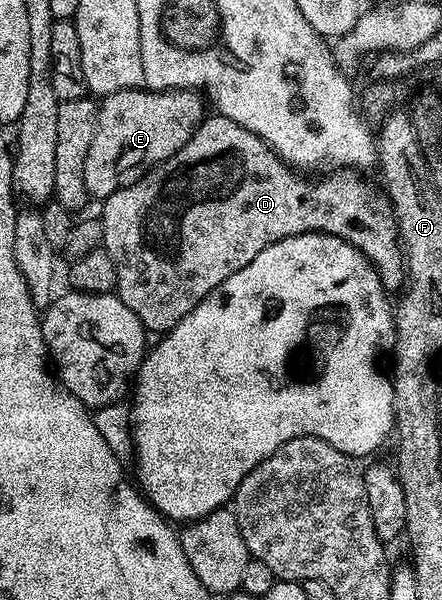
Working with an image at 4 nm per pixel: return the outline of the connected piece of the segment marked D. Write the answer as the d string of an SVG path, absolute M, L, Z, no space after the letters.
M207 115L196 131L188 138L188 142L184 142L184 146L180 146L180 150L176 150L176 154L172 154L161 164L154 165L135 184L130 184L126 188L117 188L112 195L101 201L102 247L105 248L106 253L110 255L112 262L116 265L116 295L124 302L124 306L128 306L128 310L132 310L132 314L136 314L136 318L140 318L140 322L145 326L147 333L165 334L170 329L175 328L205 296L212 294L212 290L216 290L228 278L232 278L232 274L236 274L236 270L244 270L244 266L248 266L248 262L252 262L252 258L256 258L256 254L260 254L260 250L280 242L285 236L316 232L319 231L320 225L330 226L326 225L330 223L343 224L344 227L350 228L347 232L344 232L345 239L349 240L354 247L360 249L369 258L370 263L377 268L379 276L382 277L383 288L390 294L401 293L407 282L406 265L403 264L397 222L387 197L382 194L377 196L364 181L357 180L354 176L334 176L331 180L320 181L315 188L308 181L301 180L301 178L306 179L299 175L297 171L292 170L289 164L285 164L272 151L269 144L264 143L256 134L252 134L252 130L232 122L232 118L227 116Z

